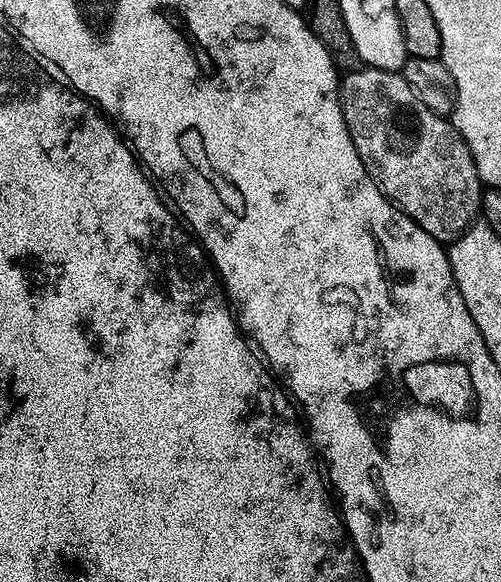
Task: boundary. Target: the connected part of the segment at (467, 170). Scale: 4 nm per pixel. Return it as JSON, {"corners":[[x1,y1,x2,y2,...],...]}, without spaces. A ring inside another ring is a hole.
{"corners":[[361,68,345,73,342,78,342,105,344,108,344,122,348,125,348,131,352,137,354,148,358,152,358,156,363,160,364,166,368,169,368,173,376,179,379,187,383,190,384,195,389,198,396,206,400,207,406,216,410,216,427,234,434,236,436,241,441,244,449,244,457,241,469,229,468,226,472,221,477,221,480,214,480,195,482,193,482,183,480,174,476,170,476,165,472,159,470,148,464,143,460,133,456,127,452,125,447,117,435,114,433,110,428,110,426,104,422,104,422,100,414,92,414,88,410,88,410,84,404,79,403,73,394,70,374,70,371,68]]}

